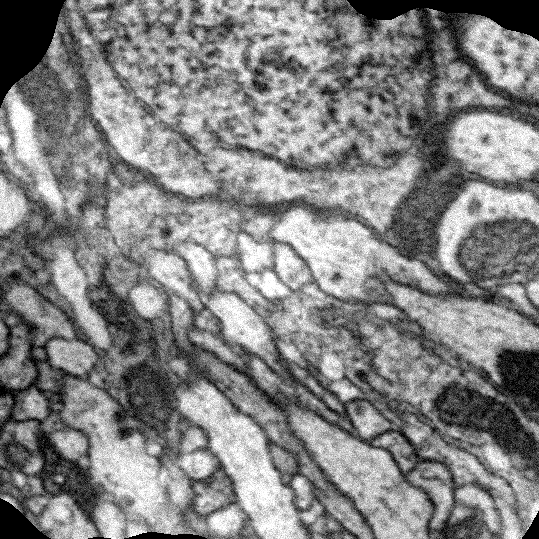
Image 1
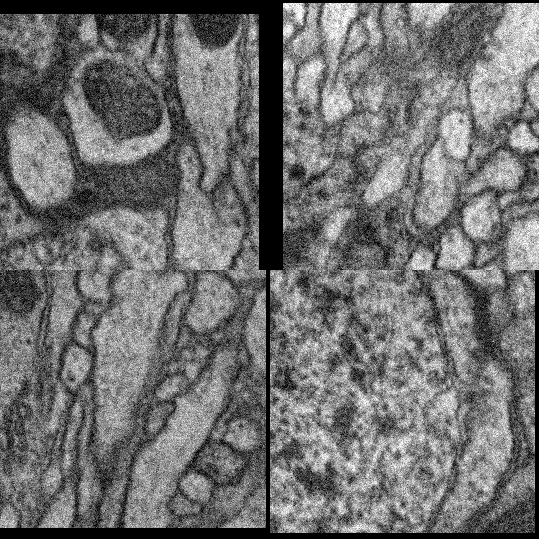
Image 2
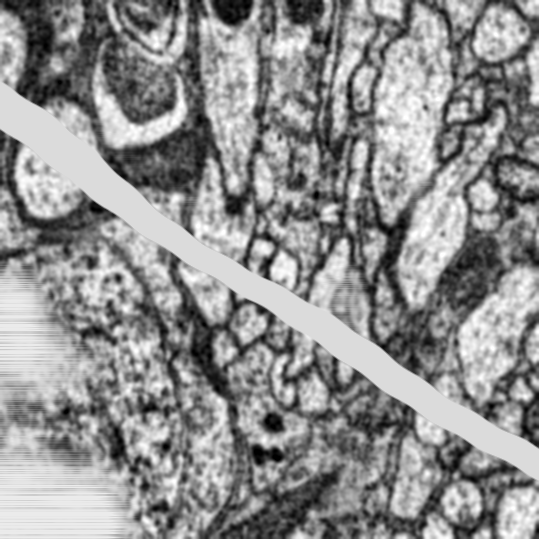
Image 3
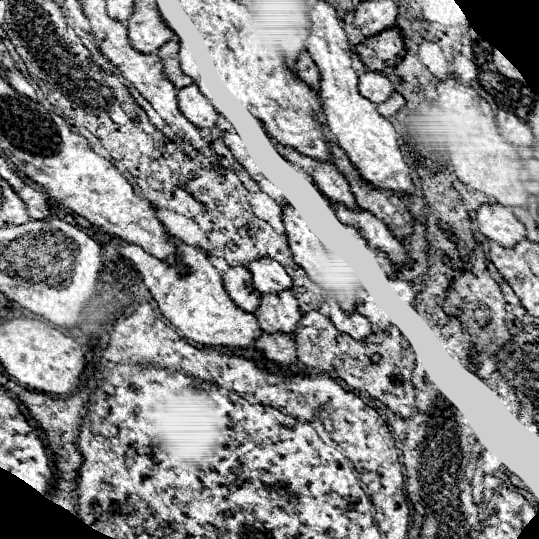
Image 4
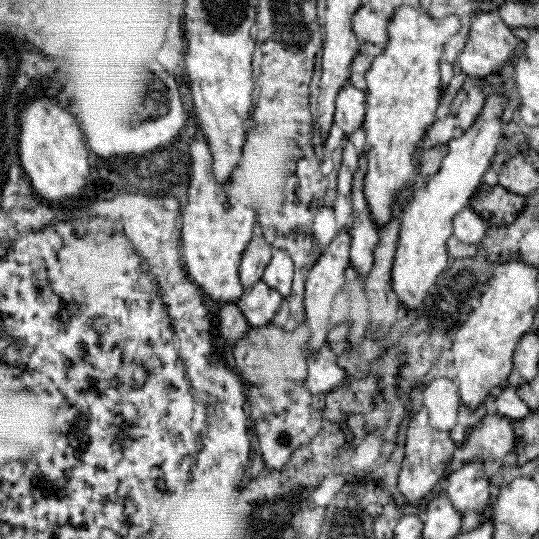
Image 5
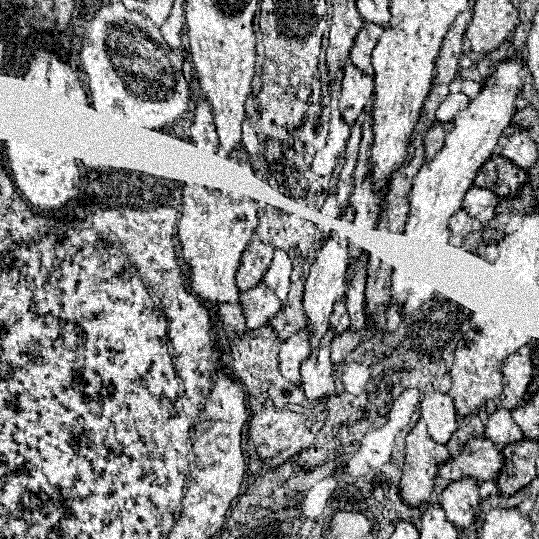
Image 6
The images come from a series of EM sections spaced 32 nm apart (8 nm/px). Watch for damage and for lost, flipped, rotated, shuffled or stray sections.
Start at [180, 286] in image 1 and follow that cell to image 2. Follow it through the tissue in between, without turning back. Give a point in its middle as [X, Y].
[336, 103]

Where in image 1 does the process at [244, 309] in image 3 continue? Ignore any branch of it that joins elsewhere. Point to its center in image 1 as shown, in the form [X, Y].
[255, 257]

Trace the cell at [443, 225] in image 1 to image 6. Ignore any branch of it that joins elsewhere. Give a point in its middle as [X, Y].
[136, 78]

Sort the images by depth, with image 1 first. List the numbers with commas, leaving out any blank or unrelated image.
1, 6, 2, 5, 4, 3

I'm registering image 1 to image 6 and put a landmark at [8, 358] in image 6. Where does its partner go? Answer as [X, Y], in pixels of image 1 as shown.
[341, 15]

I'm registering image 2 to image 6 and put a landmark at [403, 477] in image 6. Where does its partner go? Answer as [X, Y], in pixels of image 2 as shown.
[420, 199]

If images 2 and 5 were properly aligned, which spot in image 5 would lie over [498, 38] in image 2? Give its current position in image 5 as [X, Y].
[485, 305]

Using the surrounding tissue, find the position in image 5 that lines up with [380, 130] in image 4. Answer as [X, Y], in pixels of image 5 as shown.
[436, 256]

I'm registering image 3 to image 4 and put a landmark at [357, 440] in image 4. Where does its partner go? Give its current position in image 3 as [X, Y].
[205, 465]

